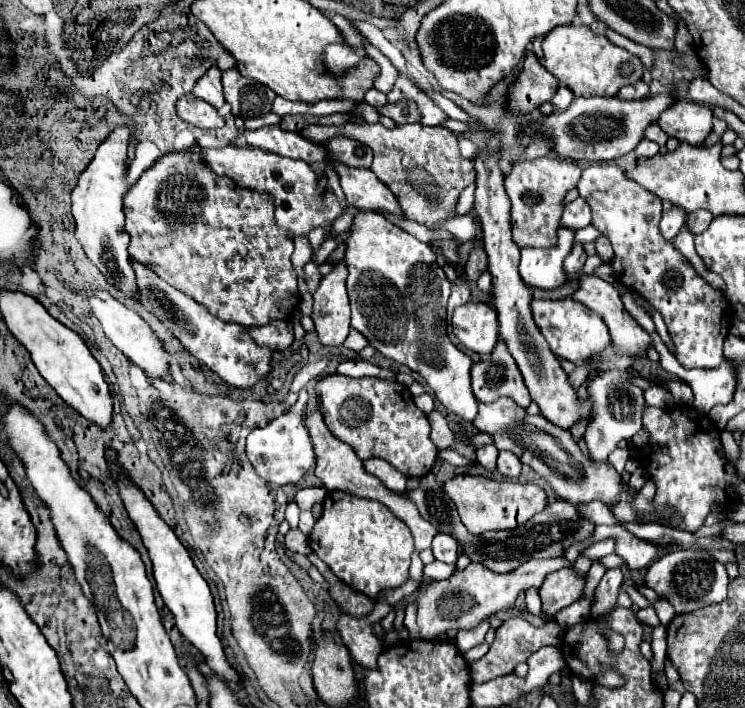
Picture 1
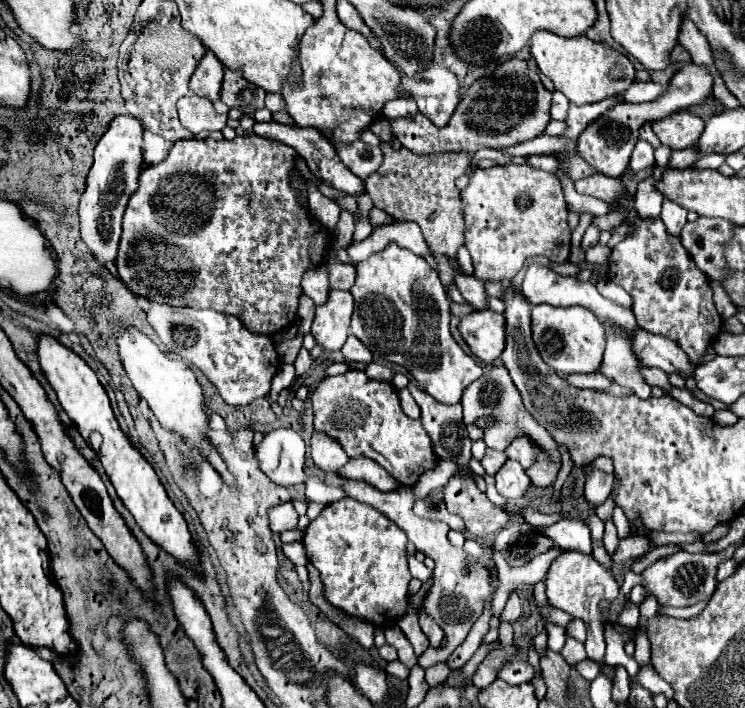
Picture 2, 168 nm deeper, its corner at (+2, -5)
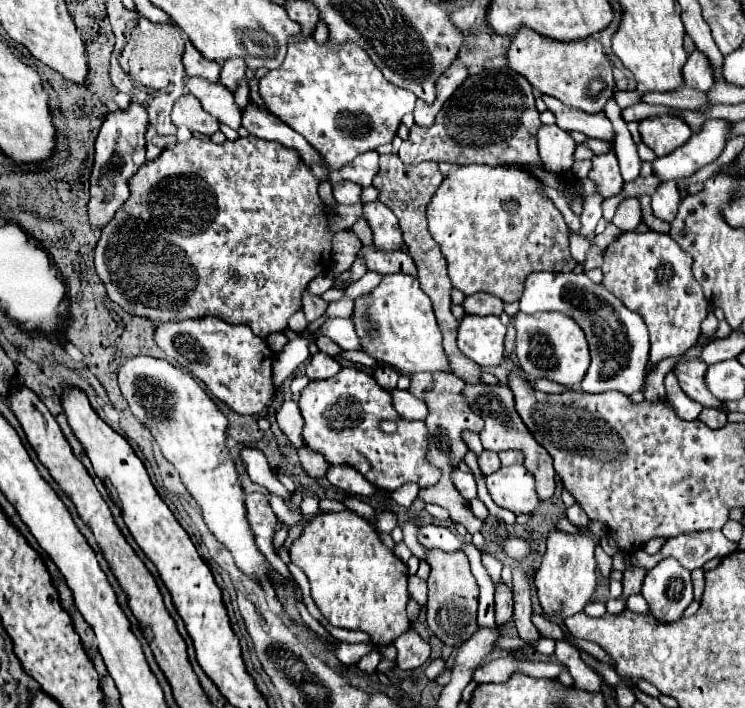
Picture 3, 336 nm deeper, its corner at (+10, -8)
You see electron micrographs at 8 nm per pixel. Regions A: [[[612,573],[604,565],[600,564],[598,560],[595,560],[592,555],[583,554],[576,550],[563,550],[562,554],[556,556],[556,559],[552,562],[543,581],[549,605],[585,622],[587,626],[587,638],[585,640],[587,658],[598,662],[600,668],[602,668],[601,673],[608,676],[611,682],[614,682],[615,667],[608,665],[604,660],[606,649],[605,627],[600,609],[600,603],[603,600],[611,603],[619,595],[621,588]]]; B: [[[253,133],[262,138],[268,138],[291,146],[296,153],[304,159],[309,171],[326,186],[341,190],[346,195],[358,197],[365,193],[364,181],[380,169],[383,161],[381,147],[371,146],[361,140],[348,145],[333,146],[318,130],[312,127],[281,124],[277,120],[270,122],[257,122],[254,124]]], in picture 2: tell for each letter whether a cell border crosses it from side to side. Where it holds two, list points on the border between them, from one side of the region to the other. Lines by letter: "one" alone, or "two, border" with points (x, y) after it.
A: one
B: two, border (336, 147), (339, 159), (363, 181)

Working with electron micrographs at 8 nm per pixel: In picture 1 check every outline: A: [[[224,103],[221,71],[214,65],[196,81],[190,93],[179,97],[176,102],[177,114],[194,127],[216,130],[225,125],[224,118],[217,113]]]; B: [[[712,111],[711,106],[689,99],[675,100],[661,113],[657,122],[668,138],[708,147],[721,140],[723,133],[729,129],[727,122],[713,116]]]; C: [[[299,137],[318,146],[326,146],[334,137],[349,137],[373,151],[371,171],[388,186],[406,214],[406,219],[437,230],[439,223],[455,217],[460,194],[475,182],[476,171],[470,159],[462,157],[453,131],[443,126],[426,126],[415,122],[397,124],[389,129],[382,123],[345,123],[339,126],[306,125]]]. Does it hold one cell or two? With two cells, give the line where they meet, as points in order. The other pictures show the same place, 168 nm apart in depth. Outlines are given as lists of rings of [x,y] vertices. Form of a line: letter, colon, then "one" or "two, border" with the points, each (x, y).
A: two, border (191, 91), (195, 96), (209, 102), (216, 109)
B: two, border (713, 116), (711, 131), (703, 141), (703, 145)
C: one

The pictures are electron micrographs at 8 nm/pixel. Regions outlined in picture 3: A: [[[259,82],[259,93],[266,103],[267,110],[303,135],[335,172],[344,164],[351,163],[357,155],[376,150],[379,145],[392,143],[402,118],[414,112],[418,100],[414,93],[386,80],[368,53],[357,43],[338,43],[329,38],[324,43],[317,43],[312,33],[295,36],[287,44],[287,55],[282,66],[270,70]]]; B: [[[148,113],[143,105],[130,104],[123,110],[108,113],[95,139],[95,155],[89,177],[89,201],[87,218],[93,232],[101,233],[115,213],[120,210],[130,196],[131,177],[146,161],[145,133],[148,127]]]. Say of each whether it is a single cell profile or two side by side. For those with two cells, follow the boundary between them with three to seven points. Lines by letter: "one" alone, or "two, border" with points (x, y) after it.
A: one
B: one

